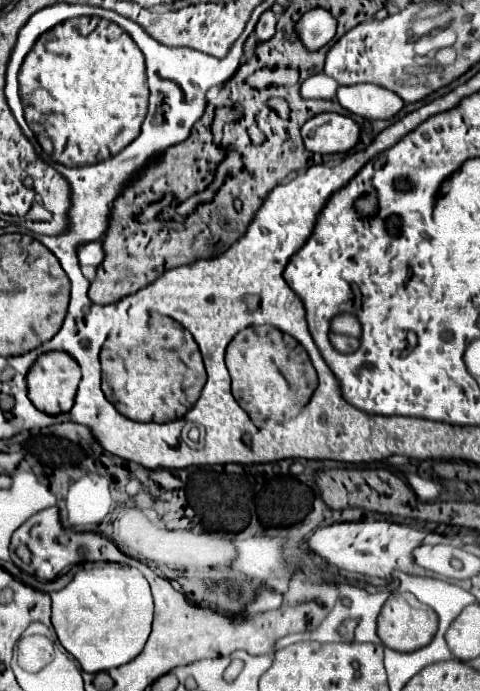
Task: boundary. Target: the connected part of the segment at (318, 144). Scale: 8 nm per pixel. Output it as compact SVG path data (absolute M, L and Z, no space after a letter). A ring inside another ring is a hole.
M333 112L317 114L301 128L305 148L317 154L337 154L351 150L359 140L359 126L349 118Z

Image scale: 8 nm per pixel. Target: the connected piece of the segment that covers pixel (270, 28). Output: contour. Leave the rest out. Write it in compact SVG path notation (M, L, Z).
M271 10L263 12L259 22L257 22L257 28L255 28L257 42L267 42L267 38L271 38L271 34L275 34L275 26L277 26L275 14Z

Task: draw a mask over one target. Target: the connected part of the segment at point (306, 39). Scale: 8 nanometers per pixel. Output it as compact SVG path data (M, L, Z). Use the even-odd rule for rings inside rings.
M323 8L309 10L297 24L297 32L309 50L319 50L335 36L335 18Z

